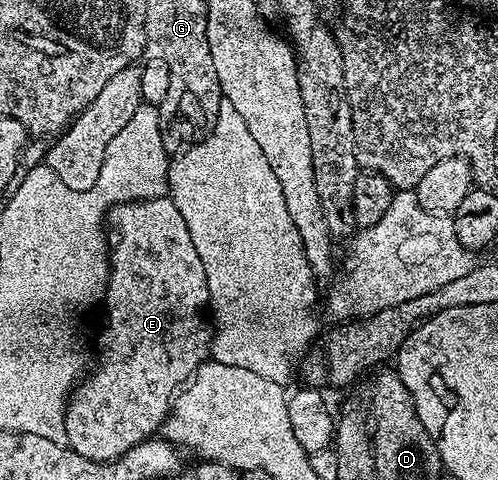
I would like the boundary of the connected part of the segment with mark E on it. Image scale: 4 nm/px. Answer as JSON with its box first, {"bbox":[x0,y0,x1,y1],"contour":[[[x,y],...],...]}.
{"bbox":[64,197,212,464],"contour":[[[159,197],[115,203],[108,215],[108,227],[112,246],[104,292],[106,320],[98,335],[98,364],[94,372],[93,367],[89,372],[90,379],[83,378],[70,392],[64,417],[65,442],[70,450],[105,464],[127,455],[137,443],[143,443],[161,428],[174,396],[198,366],[207,362],[212,342],[207,316],[202,316],[207,314],[210,302],[204,265],[174,202]]]}

